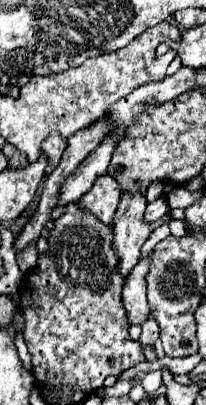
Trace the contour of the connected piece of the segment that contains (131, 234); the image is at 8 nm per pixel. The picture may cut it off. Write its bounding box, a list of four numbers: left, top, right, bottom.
[114,194,158,276]

